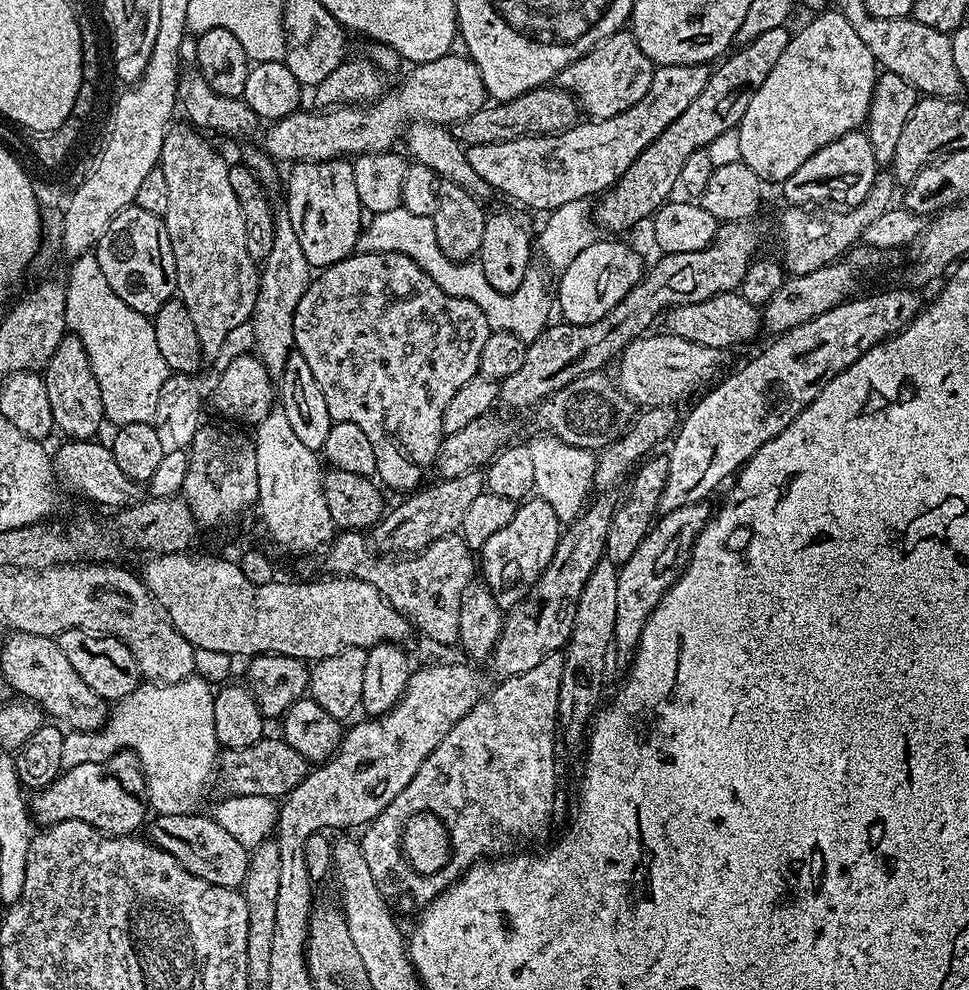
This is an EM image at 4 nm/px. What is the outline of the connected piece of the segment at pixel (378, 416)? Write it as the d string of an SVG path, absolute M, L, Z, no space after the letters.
M355 251L352 255L342 258L342 262L334 262L330 267L323 269L319 273L320 276L309 283L308 288L302 294L302 298L298 302L298 310L294 310L294 348L299 356L306 358L306 363L309 364L311 372L314 374L314 379L318 381L318 386L322 390L322 394L326 397L326 410L330 410L330 418L334 422L354 422L354 426L359 426L366 434L366 439L370 441L370 446L374 450L374 462L376 463L376 476L379 483L385 489L393 488L399 494L408 494L413 490L421 487L422 481L420 479L424 476L424 468L431 469L436 462L436 455L440 450L440 444L444 441L444 411L446 406L450 403L450 398L454 398L454 394L461 388L466 386L466 382L470 382L470 378L474 378L480 371L480 359L482 358L482 346L486 346L486 338L490 331L488 323L486 322L486 314L482 314L482 310L478 310L478 306L474 302L470 302L466 298L454 298L450 294L446 294L446 290L442 290L442 286L438 286L438 282L434 282L434 278L430 278L422 270L422 266L418 266L418 262L414 262L406 254L398 254L397 252L378 252L378 253L364 253Z

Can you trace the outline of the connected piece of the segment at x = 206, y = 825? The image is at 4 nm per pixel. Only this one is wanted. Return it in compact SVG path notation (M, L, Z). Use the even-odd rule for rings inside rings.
M188 813L186 815L157 815L155 821L149 823L148 834L149 841L157 848L171 854L176 861L188 872L195 877L202 878L212 885L226 886L227 888L239 889L248 873L249 849L246 849L236 838L231 837L221 824L211 815L202 816L202 813Z

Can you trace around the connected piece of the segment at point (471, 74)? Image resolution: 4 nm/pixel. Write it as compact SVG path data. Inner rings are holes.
M449 54L434 58L434 62L417 64L411 71L397 88L389 87L380 99L363 106L337 106L316 112L297 110L269 123L263 151L276 162L339 160L355 158L364 152L391 152L397 147L396 139L399 136L401 139L408 125L415 121L427 120L430 124L451 126L486 107L489 95L482 74L467 56Z

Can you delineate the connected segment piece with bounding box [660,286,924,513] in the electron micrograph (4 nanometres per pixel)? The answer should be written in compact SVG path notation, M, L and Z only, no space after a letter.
M903 286L868 296L853 297L837 307L832 307L825 314L802 326L794 327L788 332L777 335L758 356L746 363L738 372L723 378L713 385L704 398L681 421L671 437L672 449L666 452L670 474L666 474L666 487L662 490L660 512L678 510L682 506L707 501L708 495L724 479L743 468L744 463L752 457L770 438L782 432L817 397L820 389L833 380L842 370L858 360L876 344L896 335L912 321L924 306L917 289Z

